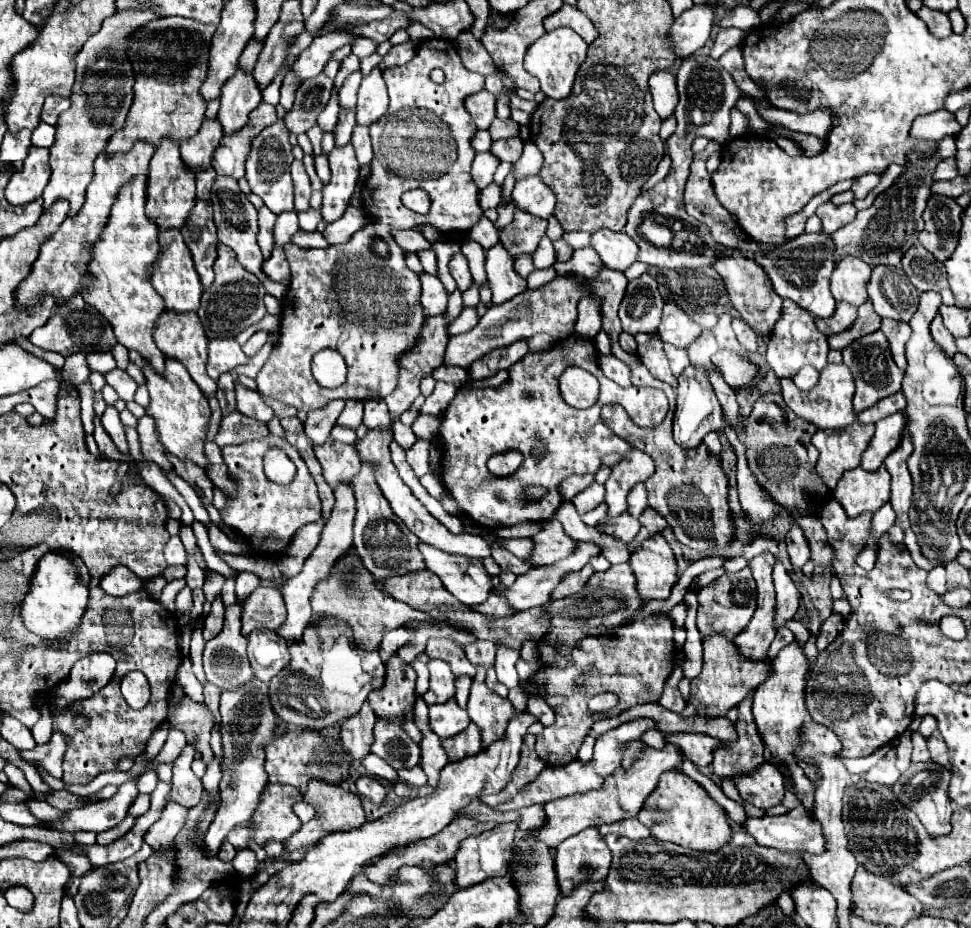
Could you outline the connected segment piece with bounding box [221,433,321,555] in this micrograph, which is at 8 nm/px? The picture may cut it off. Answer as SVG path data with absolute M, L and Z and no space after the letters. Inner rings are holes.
M270 433L259 443L223 447L221 453L229 467L229 473L237 479L237 487L239 487L239 497L227 503L227 507L221 511L221 517L231 529L235 529L239 535L249 539L251 549L255 553L259 555L275 553L277 555L279 551L287 547L287 543L291 541L291 537L295 535L299 527L315 521L315 517L321 517L321 501L317 495L317 485L313 477L309 475L309 469L305 461L301 459L301 455L285 439ZM273 447L283 449L297 467L295 479L289 485L271 483L267 481L263 473L263 455Z

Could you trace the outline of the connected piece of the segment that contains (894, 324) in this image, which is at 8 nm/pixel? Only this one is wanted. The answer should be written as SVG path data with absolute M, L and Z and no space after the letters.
M883 319L881 323L881 331L885 333L887 341L889 341L889 349L891 349L891 355L897 363L899 369L905 369L907 367L907 357L905 357L905 345L911 337L911 327L909 323L903 323L903 321L895 321L895 319Z

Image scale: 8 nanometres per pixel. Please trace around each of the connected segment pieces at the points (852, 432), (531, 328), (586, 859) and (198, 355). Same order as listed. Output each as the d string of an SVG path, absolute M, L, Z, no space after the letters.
M855 421L843 431L817 431L811 437L811 443L819 451L815 471L829 487L829 491L835 489L843 471L855 469L859 465L859 457L871 441L873 433L875 425L863 425Z
M567 273L567 275L555 277L551 283L539 289L525 289L523 293L515 295L513 299L501 305L491 305L491 309L481 317L481 321L471 331L449 339L443 365L457 365L457 367L467 369L473 361L487 355L489 351L507 347L515 339L529 339L537 333L555 335L557 341L565 339L565 335L559 335L559 331L567 331L567 335L573 333L573 325L577 319L577 303L591 293L593 289L587 279L575 273Z
M569 837L563 843L559 843L559 847L555 849L555 873L557 873L557 883L559 883L559 891L563 897L571 895L571 891L579 885L579 883L597 883L603 881L609 873L611 867L611 851L605 849L597 849L591 841L583 841L583 837Z
M165 311L161 317L159 317L159 323L157 323L157 329L155 329L155 343L157 347L171 359L177 359L179 363L185 365L185 369L189 371L189 375L193 377L193 381L199 385L199 389L205 393L205 395L213 395L217 391L217 383L207 375L205 371L205 363L207 363L207 345L209 345L209 339L205 335L205 329L197 317L197 313L173 313L173 311Z

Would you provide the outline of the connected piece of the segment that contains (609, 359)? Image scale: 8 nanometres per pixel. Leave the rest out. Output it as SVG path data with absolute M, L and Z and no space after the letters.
M601 355L599 357L599 367L605 373L605 377L615 381L617 385L631 387L631 371L623 361L615 359L613 355Z

